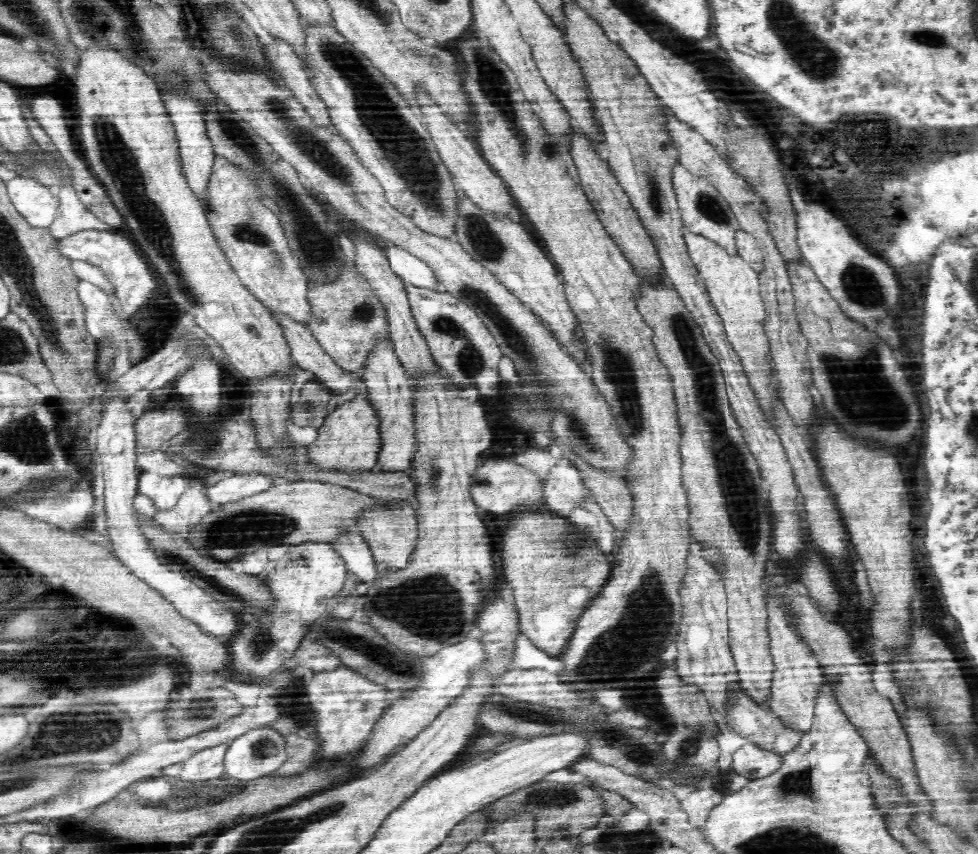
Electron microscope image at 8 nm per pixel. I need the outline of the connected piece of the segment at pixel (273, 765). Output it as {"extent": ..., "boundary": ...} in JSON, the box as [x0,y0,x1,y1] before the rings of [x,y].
{"extent":[224,726,287,781],"boundary":[[[271,726],[260,727],[245,732],[236,737],[229,744],[224,757],[224,768],[226,777],[238,780],[251,781],[266,777],[276,772],[287,759],[285,737]]]}

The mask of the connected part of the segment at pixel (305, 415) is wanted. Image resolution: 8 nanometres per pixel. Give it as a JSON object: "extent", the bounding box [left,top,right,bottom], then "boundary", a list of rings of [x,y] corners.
{"extent":[290,378,333,429],"boundary":[[[316,378],[304,384],[296,382],[291,390],[290,420],[301,427],[320,429],[329,416],[327,406],[333,395],[326,385]]]}

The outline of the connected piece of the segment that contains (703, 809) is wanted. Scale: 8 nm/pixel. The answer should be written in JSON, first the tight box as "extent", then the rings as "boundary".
{"extent":[681,789,723,828],"boundary":[[[695,789],[687,794],[681,801],[684,813],[688,815],[688,821],[696,828],[702,828],[712,812],[714,806],[718,806],[723,799],[723,795],[716,789]]]}

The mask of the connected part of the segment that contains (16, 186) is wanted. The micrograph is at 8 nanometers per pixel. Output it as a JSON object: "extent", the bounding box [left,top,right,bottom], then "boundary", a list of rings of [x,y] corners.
{"extent":[5,175,60,228],"boundary":[[[19,175],[5,181],[8,198],[33,227],[48,228],[60,210],[59,199],[34,177]]]}

